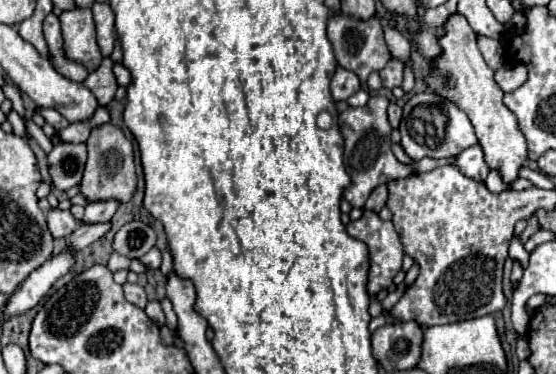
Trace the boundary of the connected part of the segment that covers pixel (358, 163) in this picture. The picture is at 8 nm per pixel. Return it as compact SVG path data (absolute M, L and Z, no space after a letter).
M370 97L366 107L350 107L346 111L340 113L338 117L338 125L340 131L344 135L344 165L346 165L346 173L350 175L350 185L344 189L344 199L352 205L352 207L364 207L368 195L382 183L388 183L392 179L398 177L408 177L422 171L432 171L440 165L448 165L454 163L456 157L446 157L446 159L422 159L422 163L400 163L392 149L390 149L390 123L388 123L388 115L386 115L386 107L388 107L388 99L386 97Z

